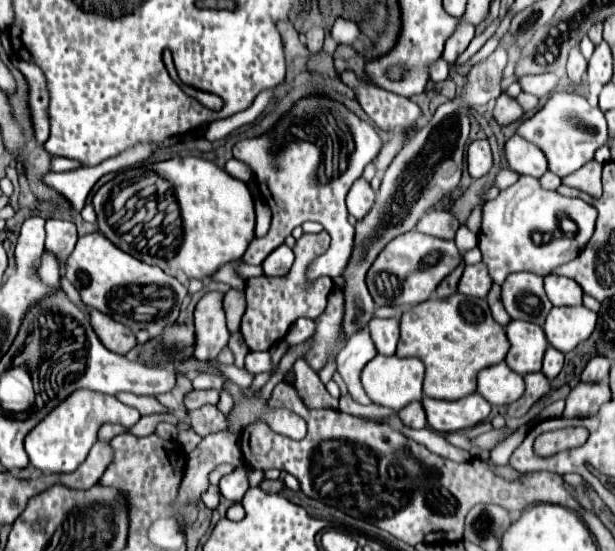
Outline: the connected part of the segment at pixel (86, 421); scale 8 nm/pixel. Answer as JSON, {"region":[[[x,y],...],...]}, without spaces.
{"region":[[[79,390],[67,396],[63,404],[53,408],[27,436],[25,436],[25,452],[31,464],[43,472],[73,472],[87,458],[91,446],[97,440],[97,432],[101,424],[113,422],[131,428],[141,418],[137,408],[125,406],[115,396],[97,394]]]}

